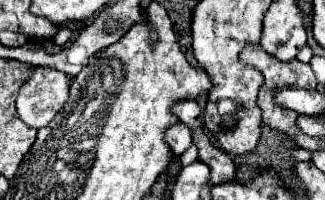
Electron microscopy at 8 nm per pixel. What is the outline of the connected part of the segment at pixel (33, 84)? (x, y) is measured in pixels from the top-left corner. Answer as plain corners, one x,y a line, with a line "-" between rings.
37,68
16,100
19,117
36,130
47,126
69,98
69,80
53,68

